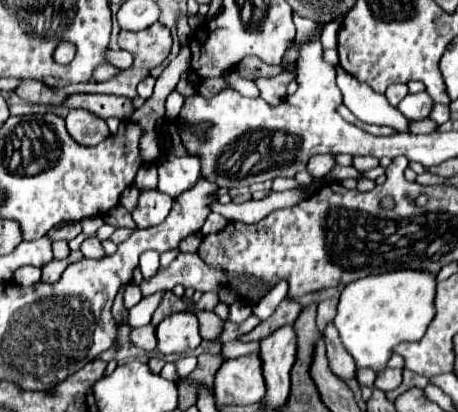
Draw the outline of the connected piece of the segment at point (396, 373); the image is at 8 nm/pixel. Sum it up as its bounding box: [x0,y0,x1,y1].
[374,368,403,392]

